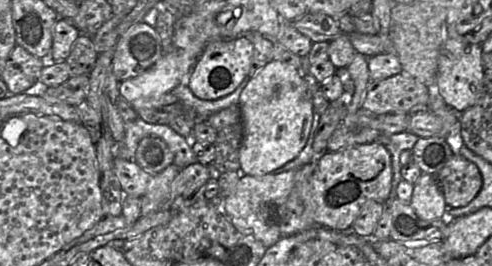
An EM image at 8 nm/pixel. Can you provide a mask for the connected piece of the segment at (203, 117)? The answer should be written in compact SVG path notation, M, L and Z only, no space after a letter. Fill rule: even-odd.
M246 76L233 93L212 101L201 100L194 96L186 83L179 84L170 93L181 101L187 115L195 124L197 122L206 121L212 114L231 105L238 105L240 95L249 80L250 78Z

